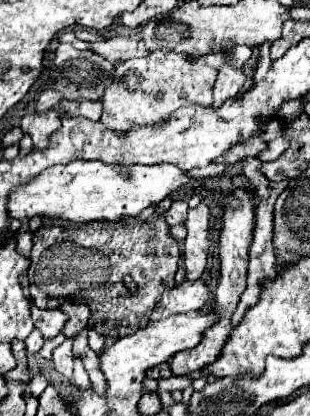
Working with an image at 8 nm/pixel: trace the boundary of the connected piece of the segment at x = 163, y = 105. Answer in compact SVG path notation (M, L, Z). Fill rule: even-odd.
M153 51L149 57L143 59L129 59L123 63L117 63L117 71L113 73L113 83L105 89L103 97L103 115L101 123L115 131L115 133L127 133L135 127L145 127L145 125L159 125L165 123L173 111L179 107L187 105L203 105L211 107L213 105L213 85L217 79L217 69L205 65L201 57L187 57L181 53L165 53L165 51Z

